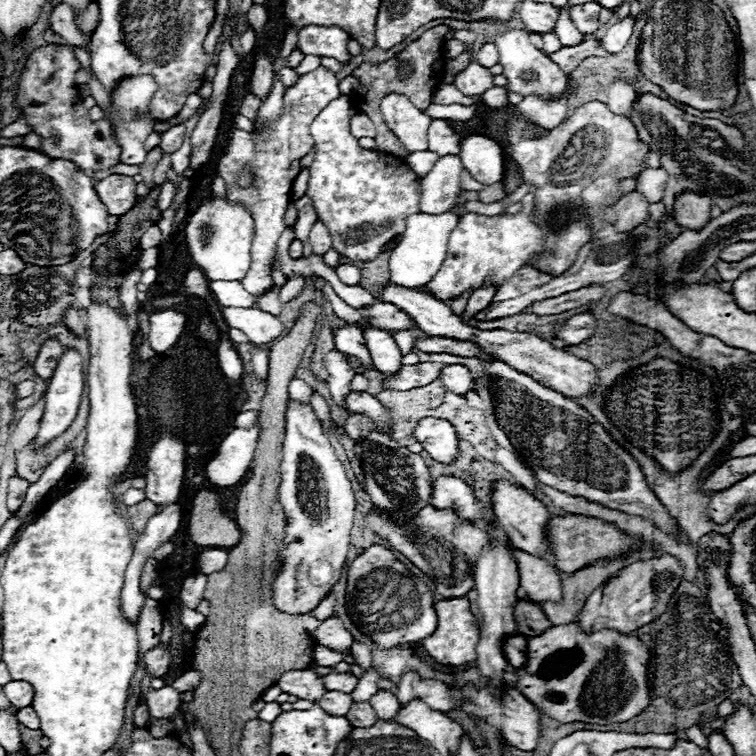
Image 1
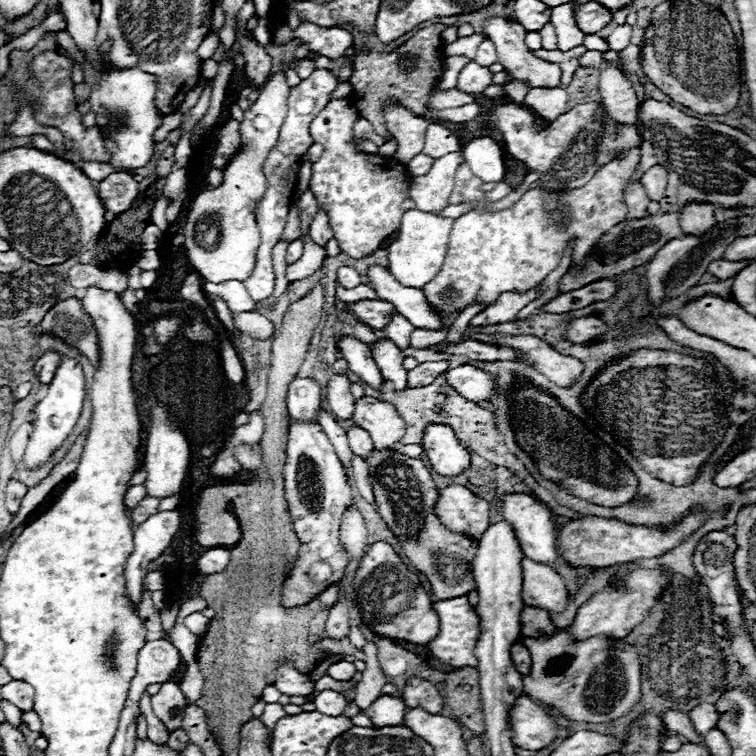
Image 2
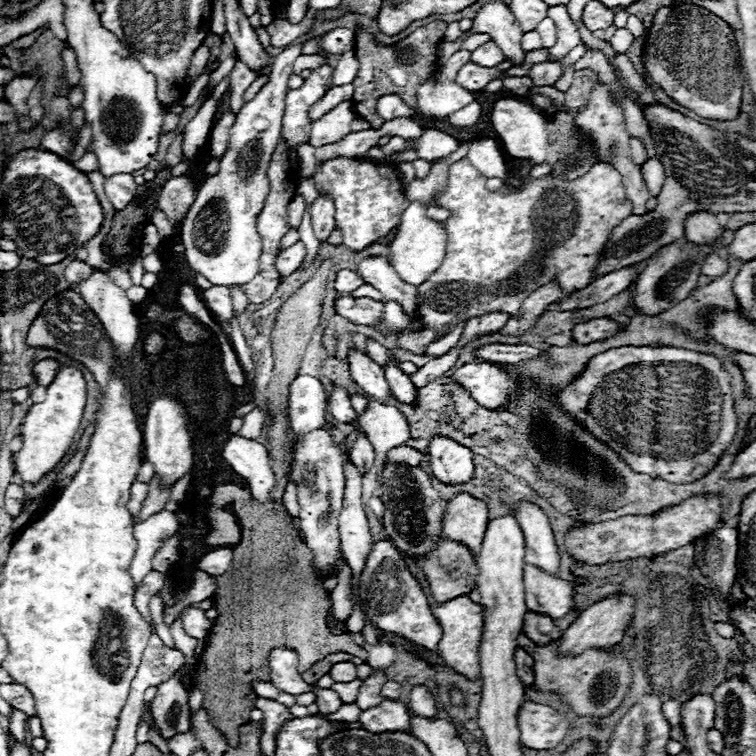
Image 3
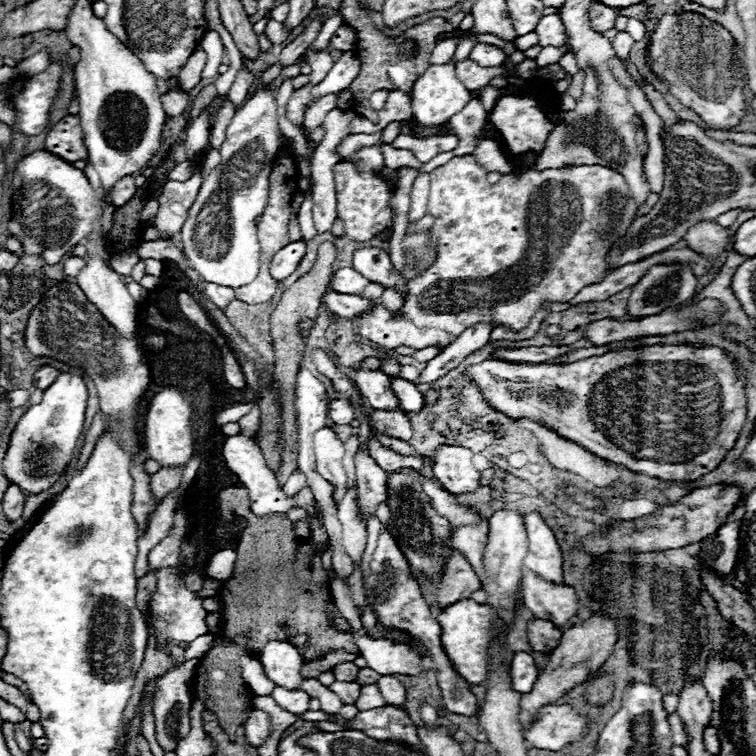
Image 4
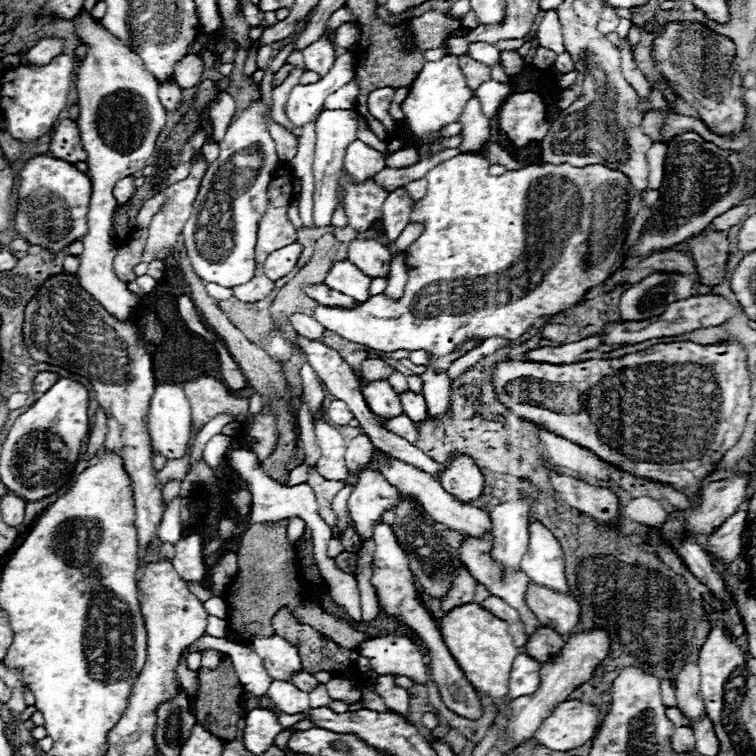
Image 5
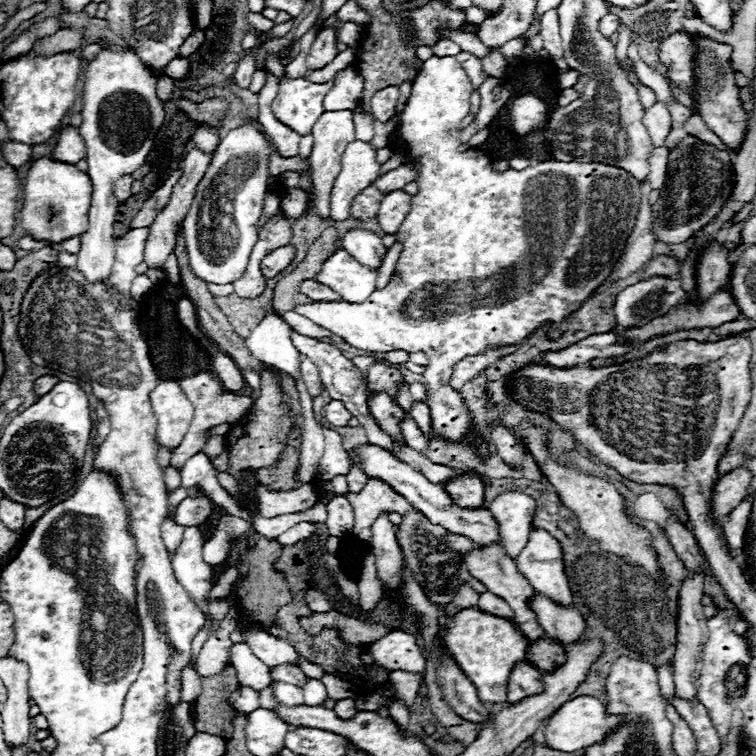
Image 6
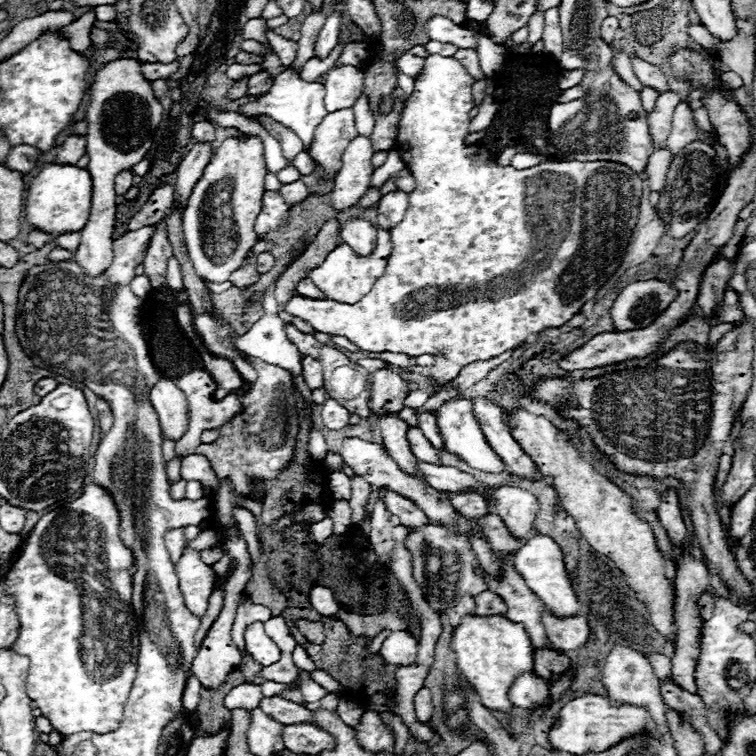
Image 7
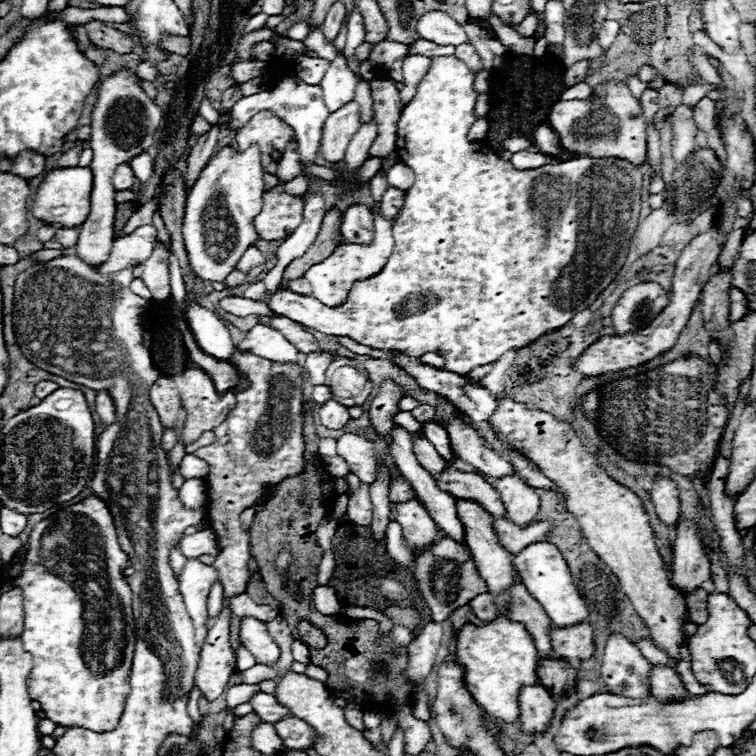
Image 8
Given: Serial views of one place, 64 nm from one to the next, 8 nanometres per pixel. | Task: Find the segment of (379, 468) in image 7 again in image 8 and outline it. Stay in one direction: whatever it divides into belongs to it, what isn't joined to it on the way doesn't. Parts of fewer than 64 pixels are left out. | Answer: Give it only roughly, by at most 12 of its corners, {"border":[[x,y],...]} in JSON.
{"border":[[356,434],[338,438],[338,454],[352,474],[376,478],[374,444]]}

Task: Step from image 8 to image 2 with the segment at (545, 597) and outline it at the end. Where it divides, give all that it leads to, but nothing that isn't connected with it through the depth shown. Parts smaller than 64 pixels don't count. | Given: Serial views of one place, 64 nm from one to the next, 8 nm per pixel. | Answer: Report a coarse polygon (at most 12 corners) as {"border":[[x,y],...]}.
{"border":[[504,494],[526,558],[556,566],[550,510],[528,494]]}

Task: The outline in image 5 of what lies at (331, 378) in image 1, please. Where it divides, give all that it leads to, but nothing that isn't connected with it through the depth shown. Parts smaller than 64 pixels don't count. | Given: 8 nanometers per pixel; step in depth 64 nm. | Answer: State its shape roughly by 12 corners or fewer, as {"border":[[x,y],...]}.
{"border":[[342,400],[326,408],[330,424],[344,426],[354,416]]}

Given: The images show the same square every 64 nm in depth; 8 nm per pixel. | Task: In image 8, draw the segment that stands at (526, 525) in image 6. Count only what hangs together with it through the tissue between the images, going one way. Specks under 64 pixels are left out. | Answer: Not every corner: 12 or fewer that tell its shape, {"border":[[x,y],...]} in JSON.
{"border":[[520,474],[494,488],[510,522],[524,526],[540,510],[540,498]]}

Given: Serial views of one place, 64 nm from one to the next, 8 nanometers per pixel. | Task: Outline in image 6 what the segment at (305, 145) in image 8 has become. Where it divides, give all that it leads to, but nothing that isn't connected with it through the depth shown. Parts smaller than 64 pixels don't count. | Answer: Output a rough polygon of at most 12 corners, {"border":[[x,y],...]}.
{"border":[[284,76],[276,120],[308,136],[324,114],[330,82]]}

